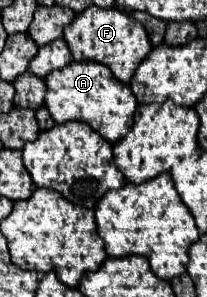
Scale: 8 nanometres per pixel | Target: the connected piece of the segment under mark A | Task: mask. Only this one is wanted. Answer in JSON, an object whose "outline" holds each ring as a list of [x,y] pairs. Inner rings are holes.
{"outline":[[[70,62],[60,70],[54,70],[46,76],[46,108],[58,124],[68,120],[80,120],[92,126],[102,138],[108,142],[116,142],[126,136],[130,130],[130,122],[134,118],[134,110],[138,106],[134,94],[130,94],[130,86],[114,78],[112,70],[106,64],[98,62]]]}

